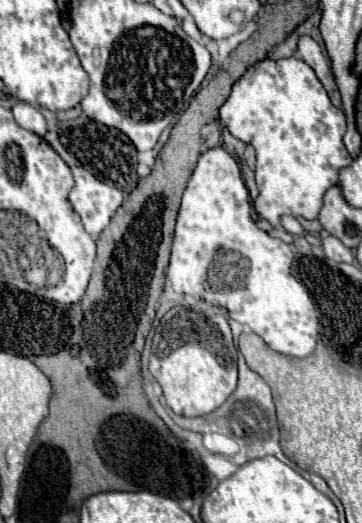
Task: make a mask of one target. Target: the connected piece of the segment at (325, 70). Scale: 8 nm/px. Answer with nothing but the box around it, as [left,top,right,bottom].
[299,37,341,109]

